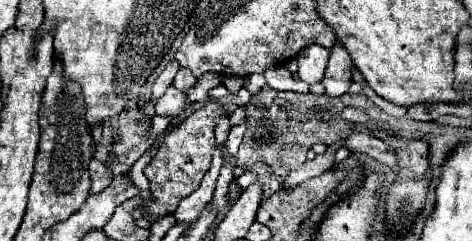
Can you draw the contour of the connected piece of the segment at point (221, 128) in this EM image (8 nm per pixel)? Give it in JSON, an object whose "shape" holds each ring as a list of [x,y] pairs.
{"shape":[[[228,116],[218,118],[218,124],[216,124],[216,134],[218,134],[218,138],[216,138],[216,146],[218,146],[218,148],[226,142],[228,132],[230,132],[230,122],[228,122]]]}

